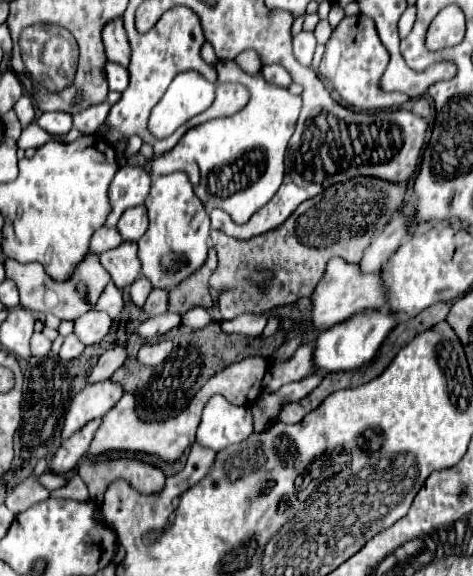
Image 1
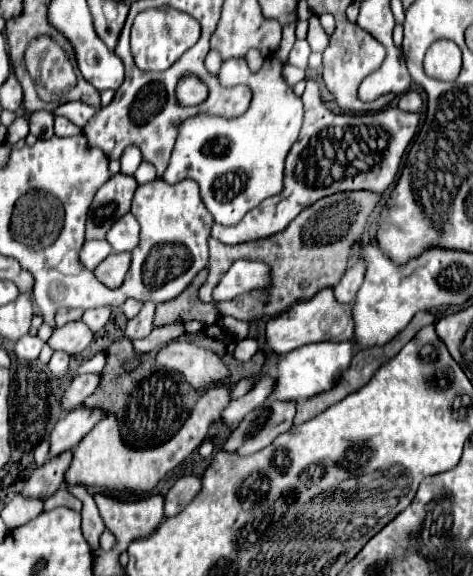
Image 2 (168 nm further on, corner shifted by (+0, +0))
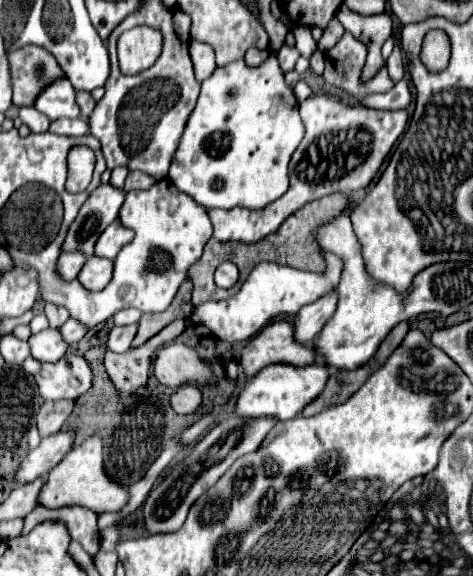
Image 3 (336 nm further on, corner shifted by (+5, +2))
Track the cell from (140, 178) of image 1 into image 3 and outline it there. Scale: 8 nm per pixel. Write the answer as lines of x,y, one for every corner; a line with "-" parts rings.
100,185
80,207
78,217
68,227
62,251
80,251
88,257
94,255
94,243
100,233
118,217
124,203
124,191
112,185

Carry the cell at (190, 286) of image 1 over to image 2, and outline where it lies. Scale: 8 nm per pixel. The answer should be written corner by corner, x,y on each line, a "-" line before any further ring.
207,269
199,271
195,275
193,283
189,283
189,287
181,295
177,295
177,299
157,305
155,325
169,325
169,323
177,323
177,321
183,323
189,319
197,319
205,325
217,323
217,319
219,319
217,307
199,299
199,287
207,279
207,275
209,275

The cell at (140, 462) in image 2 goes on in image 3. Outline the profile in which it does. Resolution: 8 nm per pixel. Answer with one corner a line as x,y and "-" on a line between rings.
90,435
82,445
68,451
68,455
50,471
38,497
38,505
46,509
60,509
64,505
80,505
100,513
118,511
128,501
128,491
104,475
102,467
102,439

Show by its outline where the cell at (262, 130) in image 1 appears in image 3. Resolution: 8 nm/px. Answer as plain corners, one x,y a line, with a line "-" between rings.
270,55
258,67
234,61
226,67
218,67
214,75
202,83
202,93
186,123
168,177
176,189
188,193
204,207
262,209
288,191
288,163
302,137
304,125
298,115
298,101
284,83
284,73
278,67
276,55

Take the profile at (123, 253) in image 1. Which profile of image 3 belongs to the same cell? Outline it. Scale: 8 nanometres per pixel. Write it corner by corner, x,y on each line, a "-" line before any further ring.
90,257
86,265
82,267
78,281
88,289
88,291
100,291
104,289
110,279
112,279
112,269
114,263
110,259
100,259
100,257

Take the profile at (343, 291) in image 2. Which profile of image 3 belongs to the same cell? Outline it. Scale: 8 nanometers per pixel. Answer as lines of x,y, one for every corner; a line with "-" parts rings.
330,293
326,297
322,297
320,301
312,303
312,305
304,305
304,309
300,309
300,313
294,317
294,337
296,341
302,345
310,345
316,335
320,333
320,329
326,325
326,321
332,317
334,309
336,309
336,293

